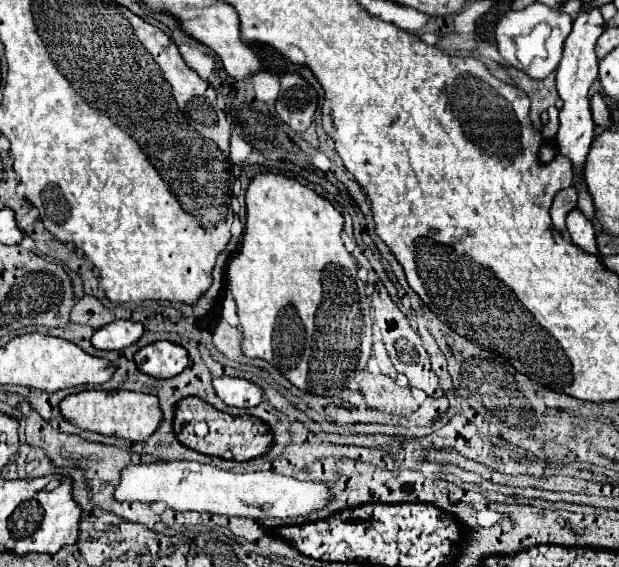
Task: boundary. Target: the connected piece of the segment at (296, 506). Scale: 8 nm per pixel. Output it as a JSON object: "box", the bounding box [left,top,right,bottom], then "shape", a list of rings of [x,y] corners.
{"box":[114,461,334,519],"shape":[[[164,461],[152,465],[128,465],[122,471],[120,485],[114,491],[114,499],[142,503],[162,501],[176,511],[206,511],[228,517],[288,519],[308,517],[322,511],[334,499],[334,495],[324,481],[300,481],[272,471],[234,473],[218,469],[214,465],[192,461]]]}

